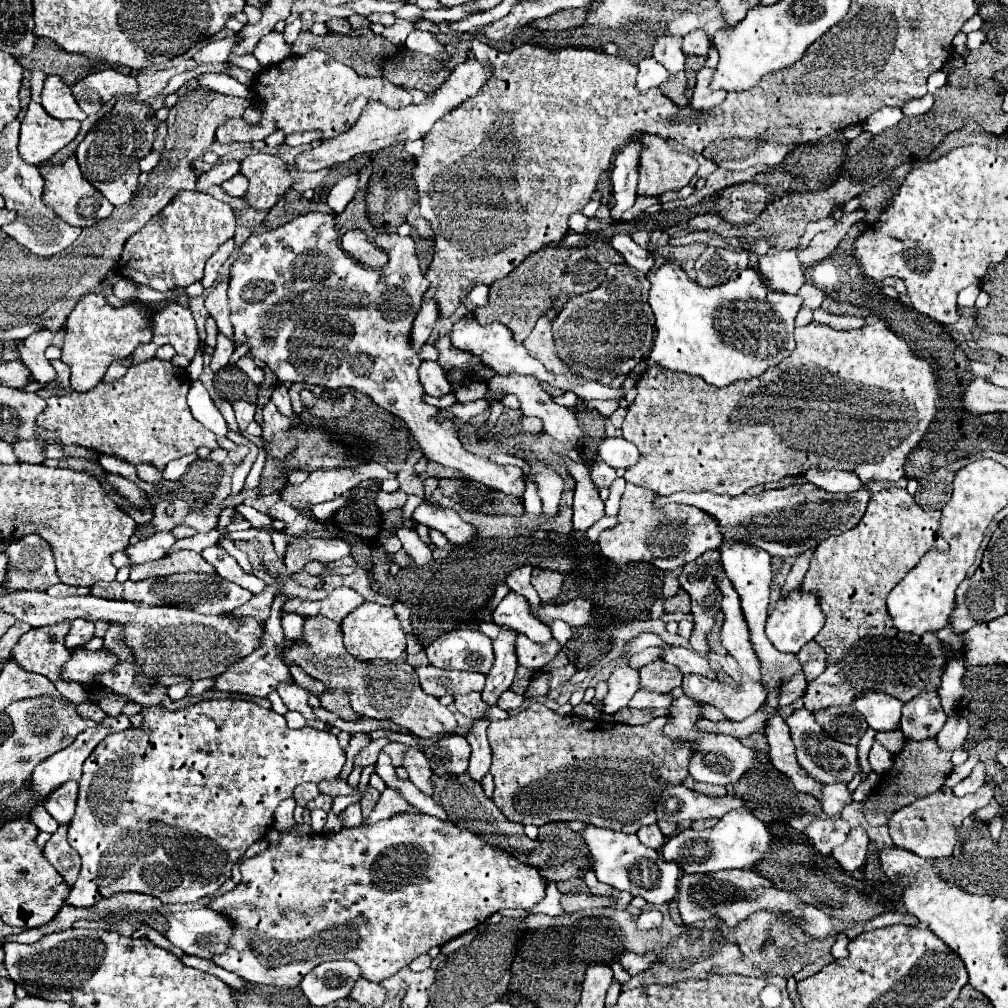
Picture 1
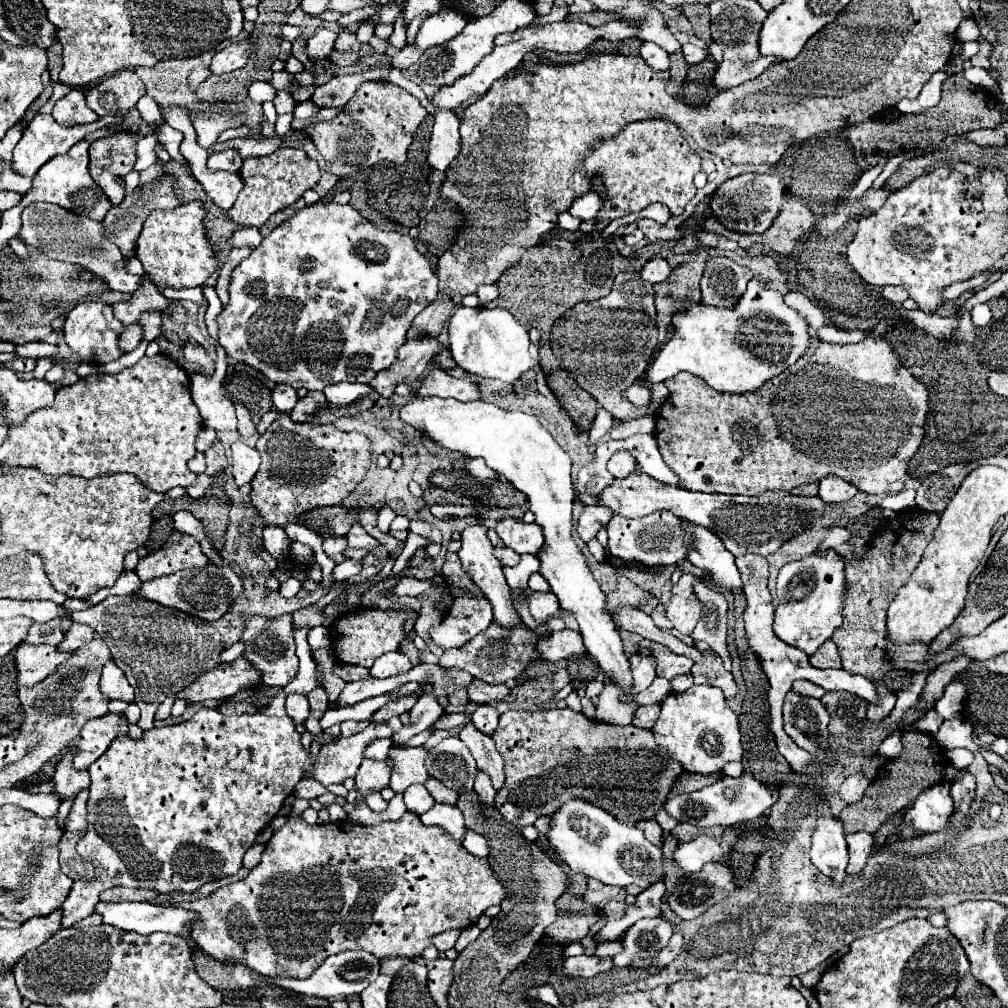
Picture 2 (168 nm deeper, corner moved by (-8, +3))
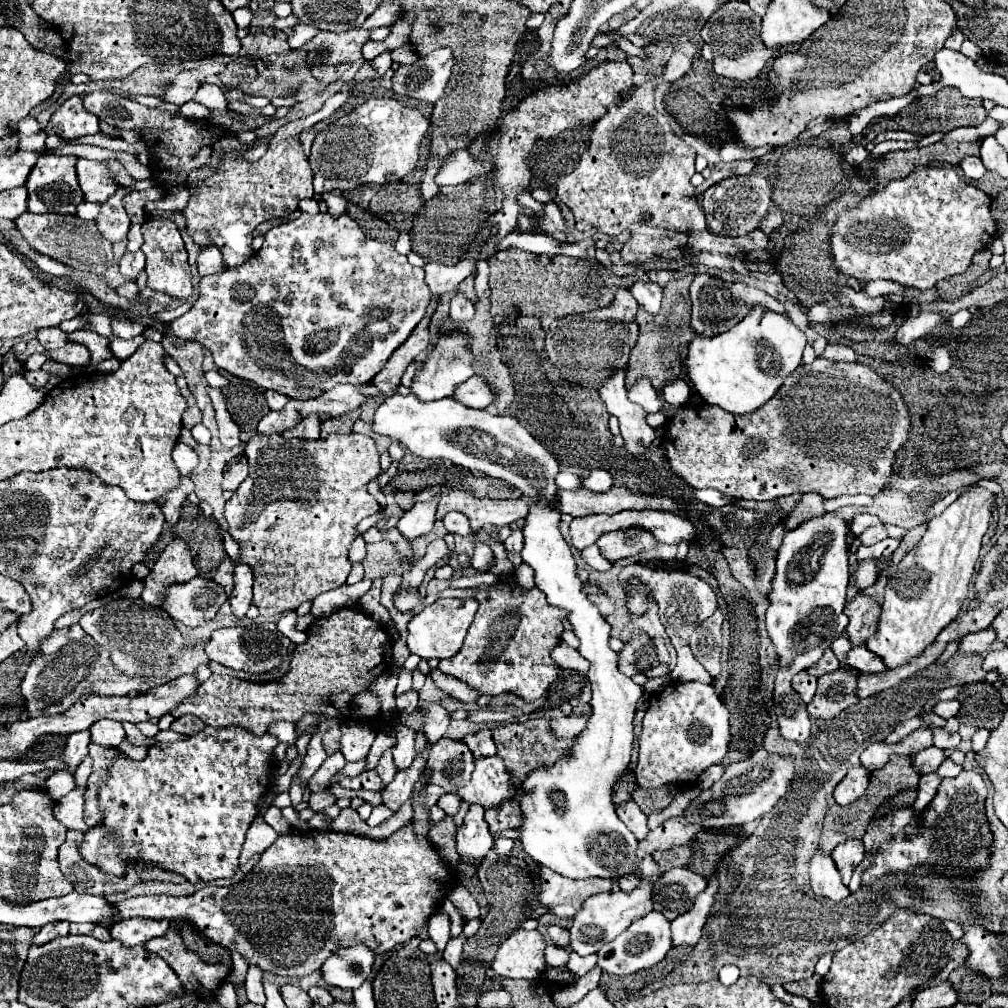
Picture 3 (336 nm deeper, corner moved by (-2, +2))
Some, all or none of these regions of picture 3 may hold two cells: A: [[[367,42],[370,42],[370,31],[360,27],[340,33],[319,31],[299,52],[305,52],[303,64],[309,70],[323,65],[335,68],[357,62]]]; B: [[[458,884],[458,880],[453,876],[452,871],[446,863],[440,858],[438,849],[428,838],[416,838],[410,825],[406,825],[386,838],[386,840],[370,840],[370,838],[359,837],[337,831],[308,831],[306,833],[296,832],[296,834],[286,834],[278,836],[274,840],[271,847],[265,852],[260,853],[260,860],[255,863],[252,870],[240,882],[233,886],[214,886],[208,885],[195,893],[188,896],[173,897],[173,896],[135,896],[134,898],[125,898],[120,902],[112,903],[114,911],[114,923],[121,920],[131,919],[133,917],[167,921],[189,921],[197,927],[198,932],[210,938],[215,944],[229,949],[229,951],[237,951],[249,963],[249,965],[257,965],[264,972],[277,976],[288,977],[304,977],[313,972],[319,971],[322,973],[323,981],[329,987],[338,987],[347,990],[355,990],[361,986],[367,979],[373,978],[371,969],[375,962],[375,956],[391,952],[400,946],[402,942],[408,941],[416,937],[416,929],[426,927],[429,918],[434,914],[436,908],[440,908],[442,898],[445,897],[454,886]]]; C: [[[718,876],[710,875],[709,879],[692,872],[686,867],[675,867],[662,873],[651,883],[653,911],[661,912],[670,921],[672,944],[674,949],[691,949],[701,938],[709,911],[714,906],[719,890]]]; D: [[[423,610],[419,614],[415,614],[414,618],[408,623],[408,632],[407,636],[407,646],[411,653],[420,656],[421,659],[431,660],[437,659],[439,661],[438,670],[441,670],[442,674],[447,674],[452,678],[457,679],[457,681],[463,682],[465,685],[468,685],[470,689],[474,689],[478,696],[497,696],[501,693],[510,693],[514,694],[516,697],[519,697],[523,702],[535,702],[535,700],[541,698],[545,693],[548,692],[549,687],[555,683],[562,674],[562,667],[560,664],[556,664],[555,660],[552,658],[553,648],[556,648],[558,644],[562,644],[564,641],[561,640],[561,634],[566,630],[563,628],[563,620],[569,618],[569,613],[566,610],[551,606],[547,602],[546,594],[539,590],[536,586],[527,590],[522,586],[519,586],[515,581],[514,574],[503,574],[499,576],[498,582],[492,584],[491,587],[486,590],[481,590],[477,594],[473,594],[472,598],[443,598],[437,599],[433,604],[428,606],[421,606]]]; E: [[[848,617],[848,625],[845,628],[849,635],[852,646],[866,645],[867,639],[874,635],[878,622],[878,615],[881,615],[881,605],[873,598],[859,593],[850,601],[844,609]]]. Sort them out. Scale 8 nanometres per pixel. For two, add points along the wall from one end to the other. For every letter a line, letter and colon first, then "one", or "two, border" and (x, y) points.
A: one
B: two, border (376, 954), (364, 944), (348, 945), (338, 949), (320, 969)
C: two, border (707, 879), (706, 885), (694, 898), (694, 902), (690, 907), (670, 921)
D: two, border (472, 598), (477, 602), (477, 609), (468, 625), (461, 647), (450, 657), (440, 660)
E: one

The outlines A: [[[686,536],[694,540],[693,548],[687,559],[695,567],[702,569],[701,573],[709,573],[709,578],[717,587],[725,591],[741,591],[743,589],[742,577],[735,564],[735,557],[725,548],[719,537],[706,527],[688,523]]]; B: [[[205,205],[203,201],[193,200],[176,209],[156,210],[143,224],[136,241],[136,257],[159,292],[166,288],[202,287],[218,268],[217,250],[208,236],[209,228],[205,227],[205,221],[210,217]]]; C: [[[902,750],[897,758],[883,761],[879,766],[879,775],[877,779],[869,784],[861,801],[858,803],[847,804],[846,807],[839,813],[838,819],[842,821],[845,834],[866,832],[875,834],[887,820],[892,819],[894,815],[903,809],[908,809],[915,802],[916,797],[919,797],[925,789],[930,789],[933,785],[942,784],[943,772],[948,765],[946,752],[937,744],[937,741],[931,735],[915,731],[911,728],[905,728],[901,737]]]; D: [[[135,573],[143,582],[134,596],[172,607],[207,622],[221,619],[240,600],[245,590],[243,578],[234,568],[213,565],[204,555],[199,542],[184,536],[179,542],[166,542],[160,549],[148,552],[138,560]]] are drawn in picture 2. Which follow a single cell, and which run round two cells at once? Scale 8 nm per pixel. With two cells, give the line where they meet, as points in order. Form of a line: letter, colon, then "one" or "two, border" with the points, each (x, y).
A: one
B: one
C: one
D: two, border (209, 562), (203, 566), (182, 568), (170, 574), (159, 575), (143, 582)

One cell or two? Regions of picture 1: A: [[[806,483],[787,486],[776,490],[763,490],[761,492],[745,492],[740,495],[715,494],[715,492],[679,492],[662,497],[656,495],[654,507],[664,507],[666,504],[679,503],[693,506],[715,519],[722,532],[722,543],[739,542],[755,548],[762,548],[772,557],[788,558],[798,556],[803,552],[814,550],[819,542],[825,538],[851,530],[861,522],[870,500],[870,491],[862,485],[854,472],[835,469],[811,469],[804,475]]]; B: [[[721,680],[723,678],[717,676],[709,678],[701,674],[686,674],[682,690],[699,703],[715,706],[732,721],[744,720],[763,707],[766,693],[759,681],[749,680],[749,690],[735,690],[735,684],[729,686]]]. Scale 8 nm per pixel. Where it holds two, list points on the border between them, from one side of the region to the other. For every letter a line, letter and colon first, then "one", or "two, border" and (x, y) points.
A: two, border (806, 482), (809, 481), (827, 491), (845, 493), (855, 491), (862, 485)
B: one

